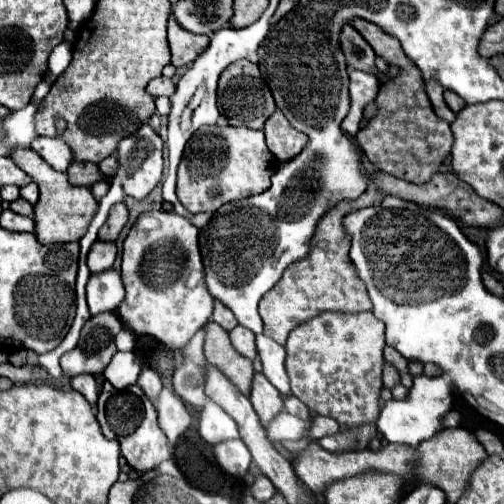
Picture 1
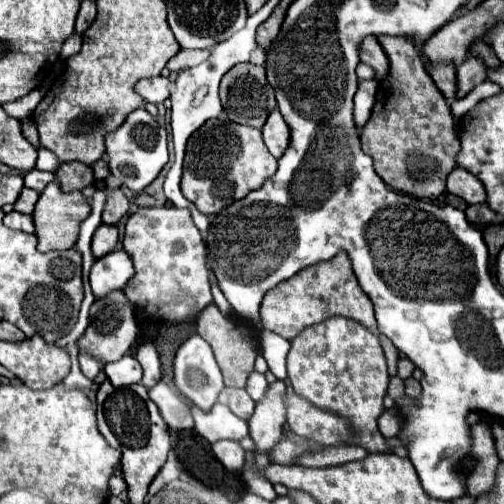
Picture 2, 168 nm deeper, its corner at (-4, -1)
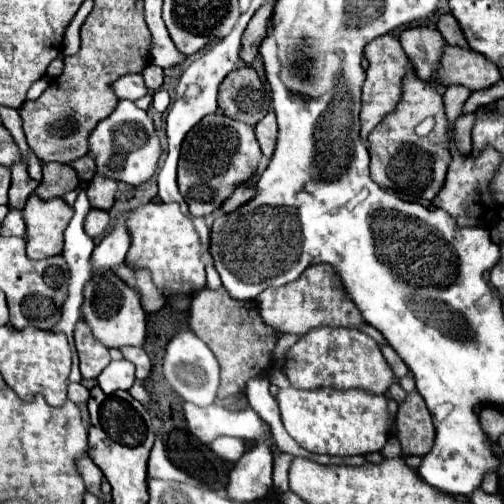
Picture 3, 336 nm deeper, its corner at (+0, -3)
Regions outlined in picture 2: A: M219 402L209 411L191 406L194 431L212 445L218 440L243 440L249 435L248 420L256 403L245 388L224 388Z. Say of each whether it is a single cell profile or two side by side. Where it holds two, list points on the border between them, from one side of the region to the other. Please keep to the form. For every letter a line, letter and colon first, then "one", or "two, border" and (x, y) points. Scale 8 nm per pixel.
A: two, border (219, 402), (224, 403), (234, 413), (247, 421)

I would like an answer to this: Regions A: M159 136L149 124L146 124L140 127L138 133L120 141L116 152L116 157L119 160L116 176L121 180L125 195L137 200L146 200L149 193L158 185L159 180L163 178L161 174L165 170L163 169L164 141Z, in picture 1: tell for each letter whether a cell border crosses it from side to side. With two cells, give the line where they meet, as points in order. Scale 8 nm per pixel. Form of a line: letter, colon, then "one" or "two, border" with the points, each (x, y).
A: one

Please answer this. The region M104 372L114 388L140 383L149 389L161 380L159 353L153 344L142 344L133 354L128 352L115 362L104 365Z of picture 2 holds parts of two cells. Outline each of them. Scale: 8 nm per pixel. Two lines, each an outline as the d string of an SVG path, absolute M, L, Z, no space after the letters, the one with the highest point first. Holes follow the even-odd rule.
M142 344L134 353L142 369L141 385L149 389L161 380L161 364L159 353L153 344Z
M128 352L115 362L104 365L104 372L114 388L141 383L142 369L135 355Z

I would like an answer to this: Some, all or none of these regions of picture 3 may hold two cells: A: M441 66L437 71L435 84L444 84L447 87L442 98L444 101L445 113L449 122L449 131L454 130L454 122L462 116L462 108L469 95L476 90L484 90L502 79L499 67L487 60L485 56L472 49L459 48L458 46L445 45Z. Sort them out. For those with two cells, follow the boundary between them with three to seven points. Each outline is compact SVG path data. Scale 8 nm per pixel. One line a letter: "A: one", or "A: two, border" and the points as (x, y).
A: two, border (446, 86), (456, 83), (465, 85), (472, 91)

